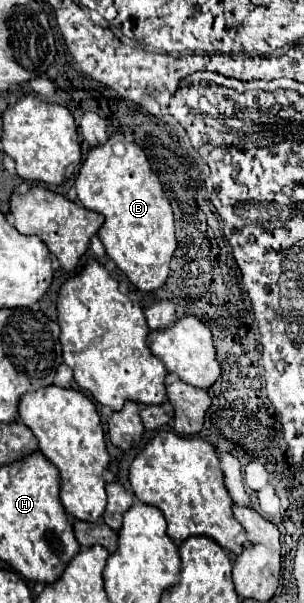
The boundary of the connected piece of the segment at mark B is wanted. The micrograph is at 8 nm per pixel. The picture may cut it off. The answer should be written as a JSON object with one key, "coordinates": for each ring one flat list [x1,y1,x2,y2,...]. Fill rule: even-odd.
{"coordinates":[[120,131,106,143,90,147,74,187,84,207,104,215,104,225,98,229,98,237,104,243,106,255,138,289,152,291,162,287,170,273,170,259,176,249,174,215,142,147,128,141]]}

